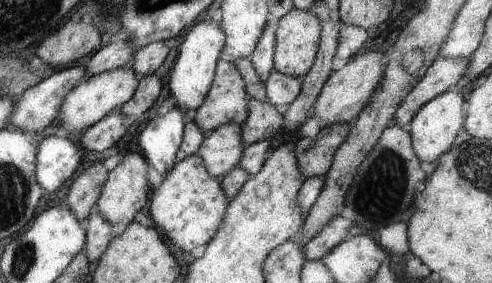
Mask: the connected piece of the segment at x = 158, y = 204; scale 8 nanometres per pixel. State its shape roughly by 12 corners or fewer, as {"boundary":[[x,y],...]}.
{"boundary":[[196,155],[151,194],[149,214],[177,248],[204,249],[230,199]]}

